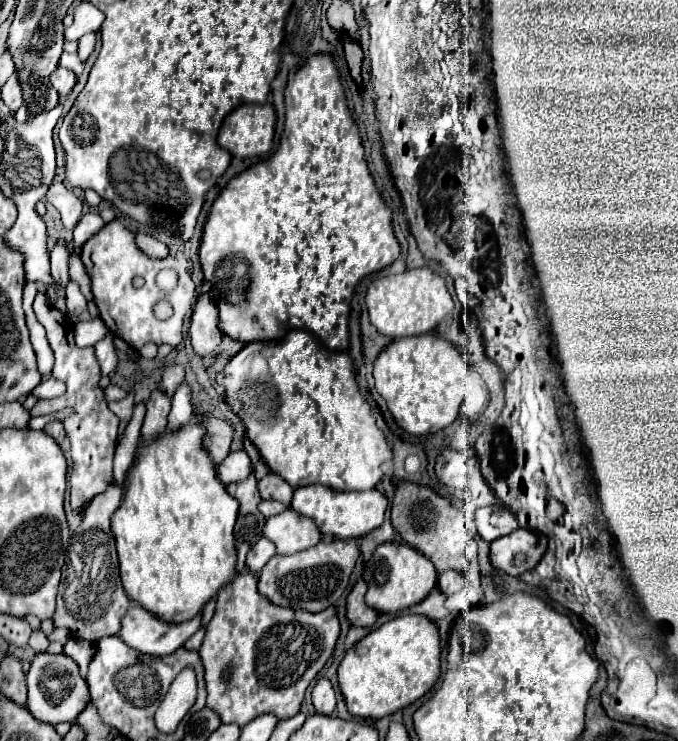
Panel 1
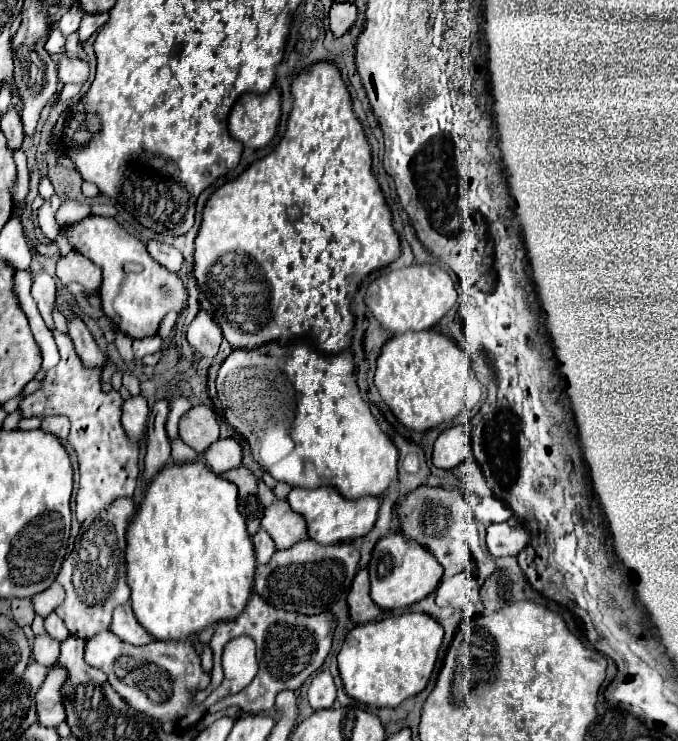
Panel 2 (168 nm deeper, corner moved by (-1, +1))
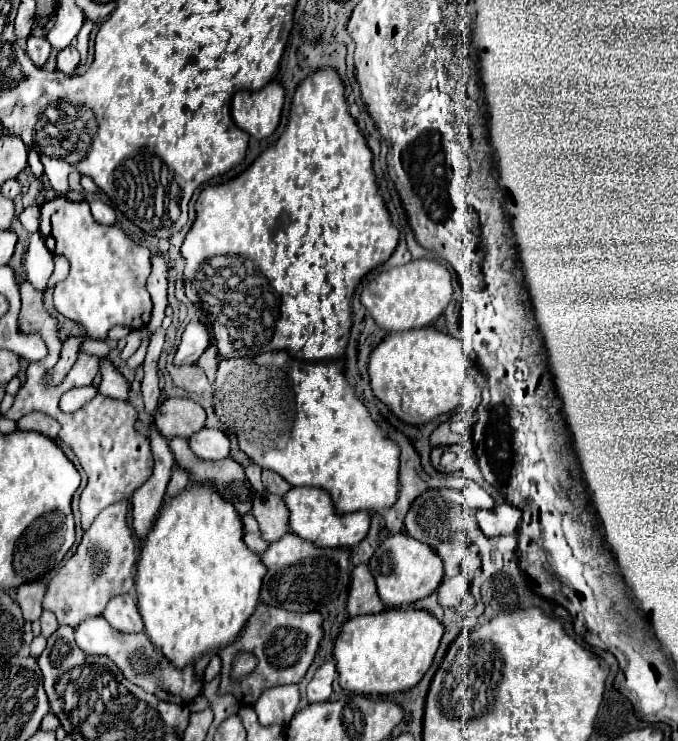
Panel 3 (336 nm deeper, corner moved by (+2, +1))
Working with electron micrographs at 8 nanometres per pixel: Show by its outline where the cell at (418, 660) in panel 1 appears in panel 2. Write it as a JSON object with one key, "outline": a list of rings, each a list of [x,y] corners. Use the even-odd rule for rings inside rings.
{"outline":[[[406,612],[352,628],[338,652],[338,668],[346,694],[368,706],[396,708],[402,700],[426,688],[442,636],[442,626],[422,612]]]}

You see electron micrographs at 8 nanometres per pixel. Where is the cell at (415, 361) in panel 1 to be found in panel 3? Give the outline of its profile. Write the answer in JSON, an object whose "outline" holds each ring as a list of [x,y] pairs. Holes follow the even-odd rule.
{"outline":[[[431,326],[391,332],[369,358],[373,394],[407,424],[425,424],[459,406],[459,384],[467,378],[469,360],[463,342]]]}

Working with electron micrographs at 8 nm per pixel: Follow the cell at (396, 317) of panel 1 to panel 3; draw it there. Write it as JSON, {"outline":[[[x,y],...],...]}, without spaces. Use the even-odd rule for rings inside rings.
{"outline":[[[421,258],[421,260],[411,260],[405,266],[381,272],[363,290],[361,304],[371,312],[373,320],[383,330],[399,332],[399,330],[423,328],[435,322],[451,302],[451,296],[453,296],[453,286],[449,270],[435,260]]]}

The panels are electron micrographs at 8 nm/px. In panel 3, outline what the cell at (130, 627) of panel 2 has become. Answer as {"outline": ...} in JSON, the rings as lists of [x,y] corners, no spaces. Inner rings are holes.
{"outline":[[[127,592],[127,594],[119,594],[117,598],[111,598],[103,618],[119,632],[123,634],[135,634],[135,632],[143,632],[143,622],[141,616],[137,612],[137,604],[135,604],[135,594]]]}

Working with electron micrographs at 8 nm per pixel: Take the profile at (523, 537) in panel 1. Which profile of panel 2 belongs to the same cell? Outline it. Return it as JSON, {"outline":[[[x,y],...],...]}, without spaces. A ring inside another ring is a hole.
{"outline":[[[508,518],[508,522],[492,524],[486,528],[488,550],[498,556],[518,556],[518,552],[528,544],[530,532],[518,518]]]}

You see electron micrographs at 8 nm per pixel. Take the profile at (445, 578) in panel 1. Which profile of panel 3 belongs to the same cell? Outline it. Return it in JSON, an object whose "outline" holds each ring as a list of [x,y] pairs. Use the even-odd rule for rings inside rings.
{"outline":[[[463,574],[443,580],[439,590],[437,590],[437,600],[443,608],[469,608],[475,604],[471,592],[469,592],[469,582]]]}

